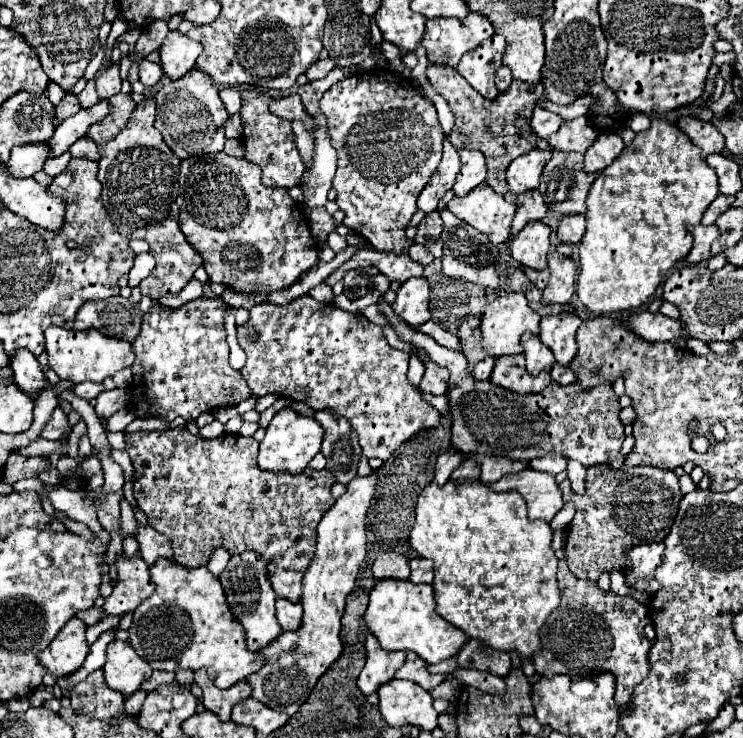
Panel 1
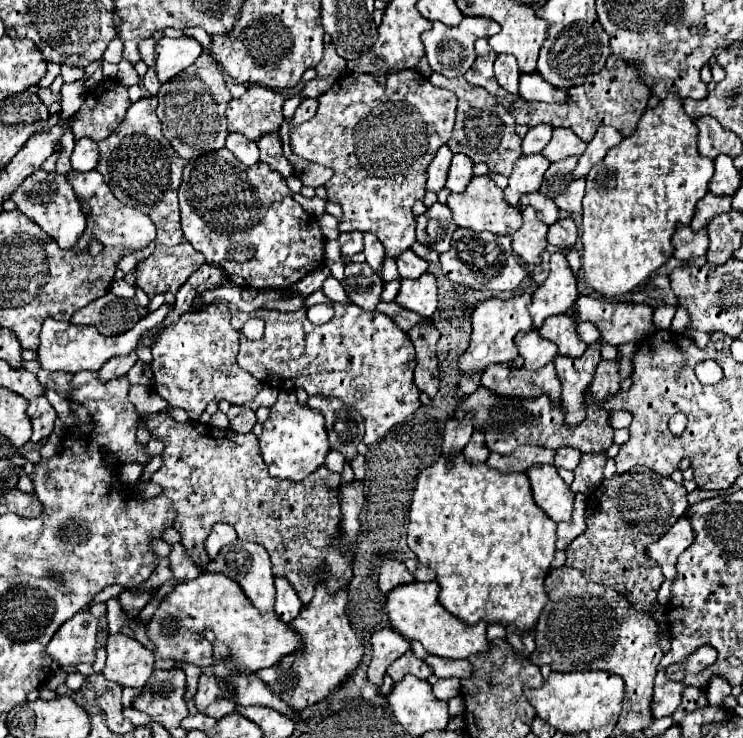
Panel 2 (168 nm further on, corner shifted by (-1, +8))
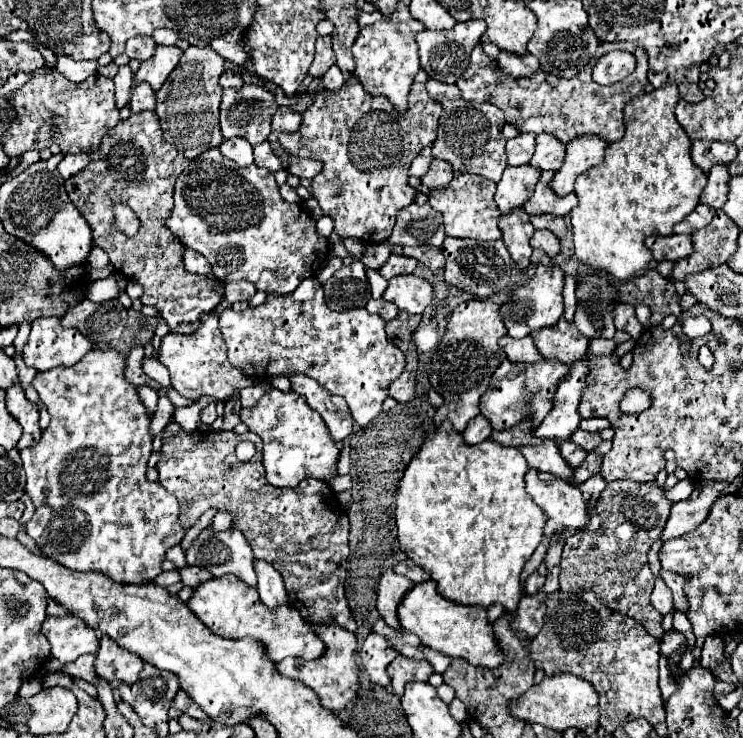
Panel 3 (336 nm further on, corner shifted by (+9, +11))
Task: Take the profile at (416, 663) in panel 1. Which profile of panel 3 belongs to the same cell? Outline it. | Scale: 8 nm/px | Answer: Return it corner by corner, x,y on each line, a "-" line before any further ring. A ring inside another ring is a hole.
399,655
389,665
387,673
391,677
393,693
397,697
401,697
405,683
411,683
411,681
427,681
431,677
431,673
433,673
433,667
427,661
415,661
415,659
407,659
407,657

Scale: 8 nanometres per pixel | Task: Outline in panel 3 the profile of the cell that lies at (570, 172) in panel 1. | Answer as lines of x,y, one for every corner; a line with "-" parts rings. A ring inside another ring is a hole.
541,173
537,185
535,185
535,193
529,201
525,201
525,211
529,215
539,215
539,213
551,213
551,215
559,215
565,217
575,205
577,205
577,195
575,191
565,195
565,197
557,197
551,189
551,181
553,181
555,173

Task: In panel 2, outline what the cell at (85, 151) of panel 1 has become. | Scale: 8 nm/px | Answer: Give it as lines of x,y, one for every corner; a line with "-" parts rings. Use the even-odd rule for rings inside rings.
79,140
75,144
73,156
71,156
71,166
77,172
89,172
97,166
99,162
99,152
97,152
97,144
93,140

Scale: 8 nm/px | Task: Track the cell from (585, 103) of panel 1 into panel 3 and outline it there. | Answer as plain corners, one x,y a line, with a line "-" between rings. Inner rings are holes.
501,51
499,69
505,71
509,77
521,79
521,77
531,77
535,71
539,71
539,61
533,55
529,55
529,53
517,57
513,53

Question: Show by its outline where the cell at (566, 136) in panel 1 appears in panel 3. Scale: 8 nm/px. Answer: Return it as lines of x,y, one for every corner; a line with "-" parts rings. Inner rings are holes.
551,133
537,135
537,149
533,153
533,159
529,161
533,167
539,167
543,171
559,171
565,159
565,145
557,141

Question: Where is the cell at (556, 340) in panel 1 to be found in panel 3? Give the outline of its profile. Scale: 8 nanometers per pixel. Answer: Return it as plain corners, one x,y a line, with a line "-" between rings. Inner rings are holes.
563,317
553,327
533,331
531,337
545,359
555,359
561,363
583,359
589,345
587,337
575,325
567,323

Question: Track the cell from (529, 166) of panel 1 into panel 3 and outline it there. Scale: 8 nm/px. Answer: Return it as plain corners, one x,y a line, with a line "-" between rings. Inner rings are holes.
519,165
519,167
507,167
501,181
497,183
495,203
501,209
501,213
509,213
515,207
521,207
533,193
535,183
539,179
541,171
533,169
533,165

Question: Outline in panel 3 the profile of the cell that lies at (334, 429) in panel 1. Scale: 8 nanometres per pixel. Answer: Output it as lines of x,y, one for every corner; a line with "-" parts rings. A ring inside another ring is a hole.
293,375
291,377
291,389
299,395
303,395
311,409
315,409
323,421
329,427
331,439
343,441
347,435
351,435
353,419
347,409
347,403
343,397
333,397
329,391
325,391
317,381
305,377
305,375

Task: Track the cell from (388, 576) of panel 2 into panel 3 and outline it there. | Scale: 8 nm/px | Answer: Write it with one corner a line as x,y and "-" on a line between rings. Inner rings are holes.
393,569
383,571
377,585
377,611
389,627
399,627
397,605
409,587
413,585
403,575
397,575

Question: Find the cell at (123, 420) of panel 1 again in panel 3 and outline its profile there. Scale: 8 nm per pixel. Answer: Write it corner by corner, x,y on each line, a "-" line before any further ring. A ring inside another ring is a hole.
203,395
201,399
197,399
193,405
189,407
175,407
173,411
173,421
177,421
185,431
195,431
199,425
199,417
201,417
201,409
205,405
209,405
209,401
213,401
213,397

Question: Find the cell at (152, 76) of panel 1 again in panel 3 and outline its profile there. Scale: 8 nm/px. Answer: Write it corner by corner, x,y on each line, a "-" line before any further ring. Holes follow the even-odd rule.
137,83
131,91
131,103
129,103
133,113
145,111
145,109
155,109
155,93
151,89
151,85
145,83

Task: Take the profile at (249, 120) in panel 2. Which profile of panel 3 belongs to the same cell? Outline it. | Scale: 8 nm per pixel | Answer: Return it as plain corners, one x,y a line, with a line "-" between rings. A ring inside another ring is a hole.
225,89
221,101
221,133
225,139
243,137
251,145
257,145
267,139
275,109
275,101
265,101
251,95
241,95
241,91
235,89

